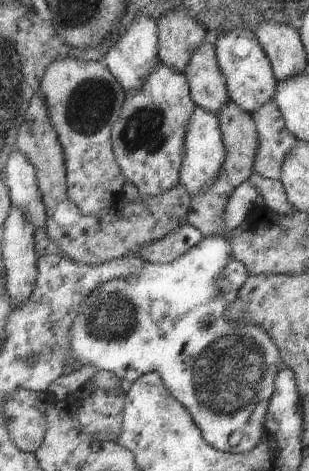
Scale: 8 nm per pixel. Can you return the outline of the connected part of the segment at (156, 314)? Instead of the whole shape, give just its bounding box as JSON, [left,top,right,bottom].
[69,180,283,454]

